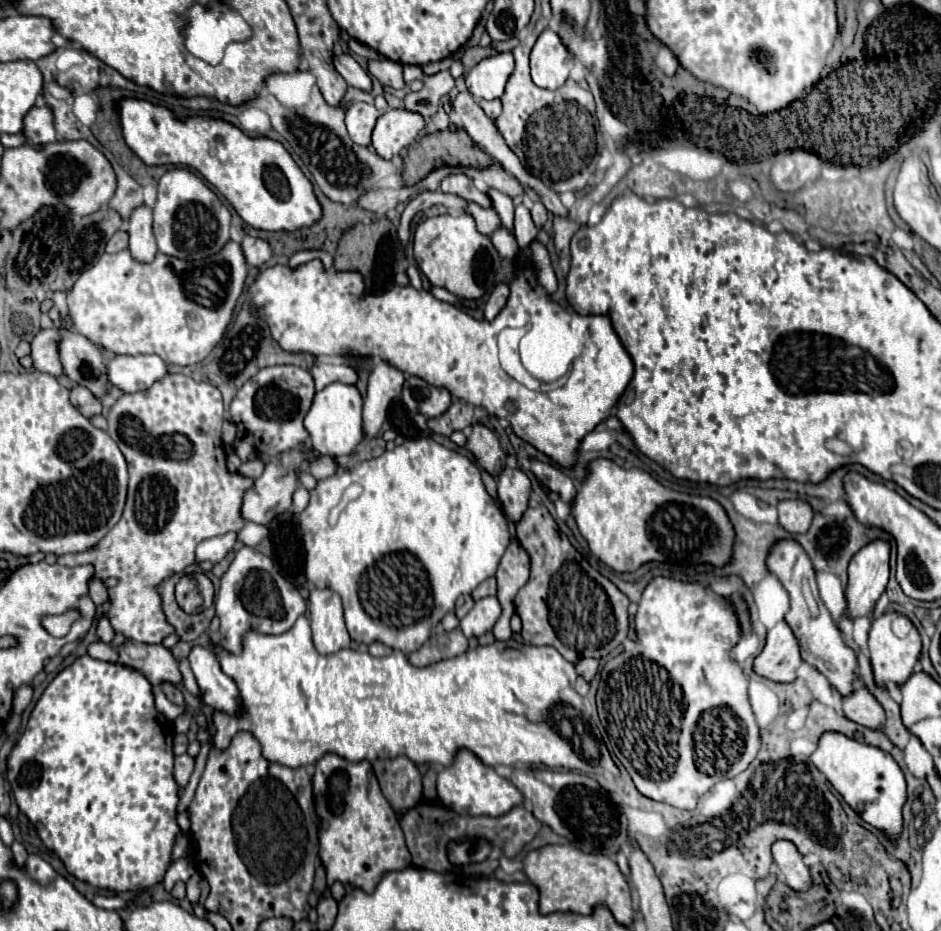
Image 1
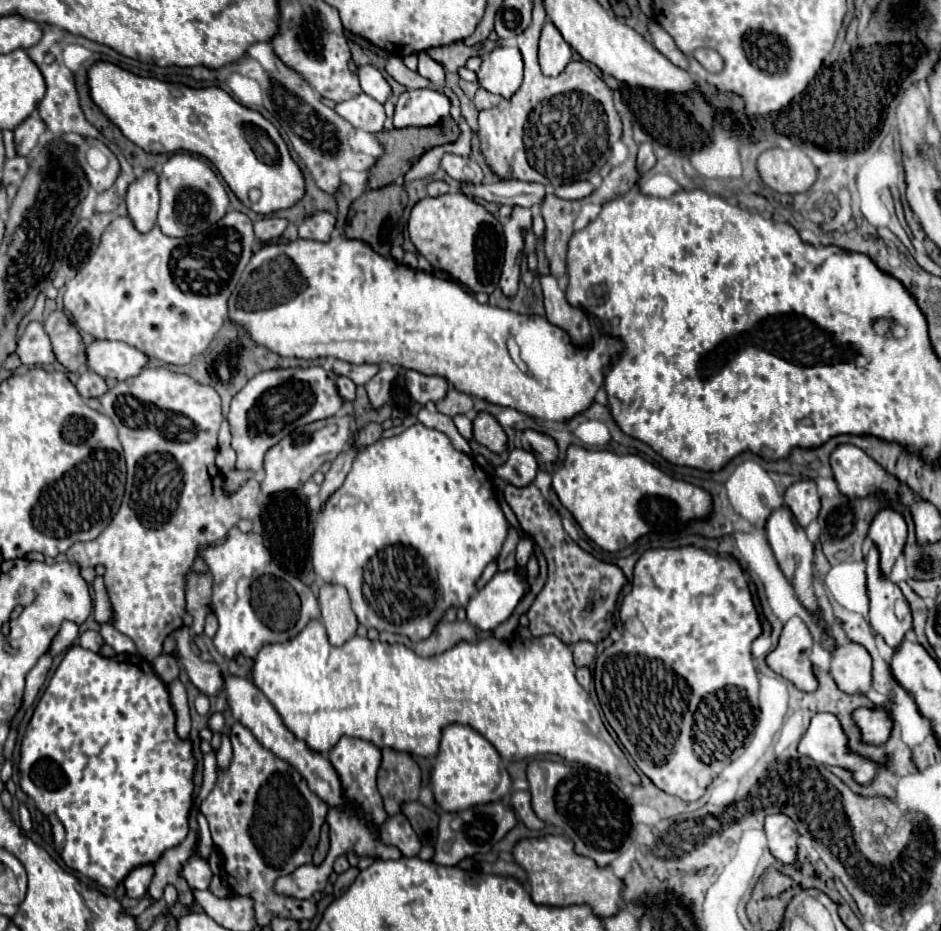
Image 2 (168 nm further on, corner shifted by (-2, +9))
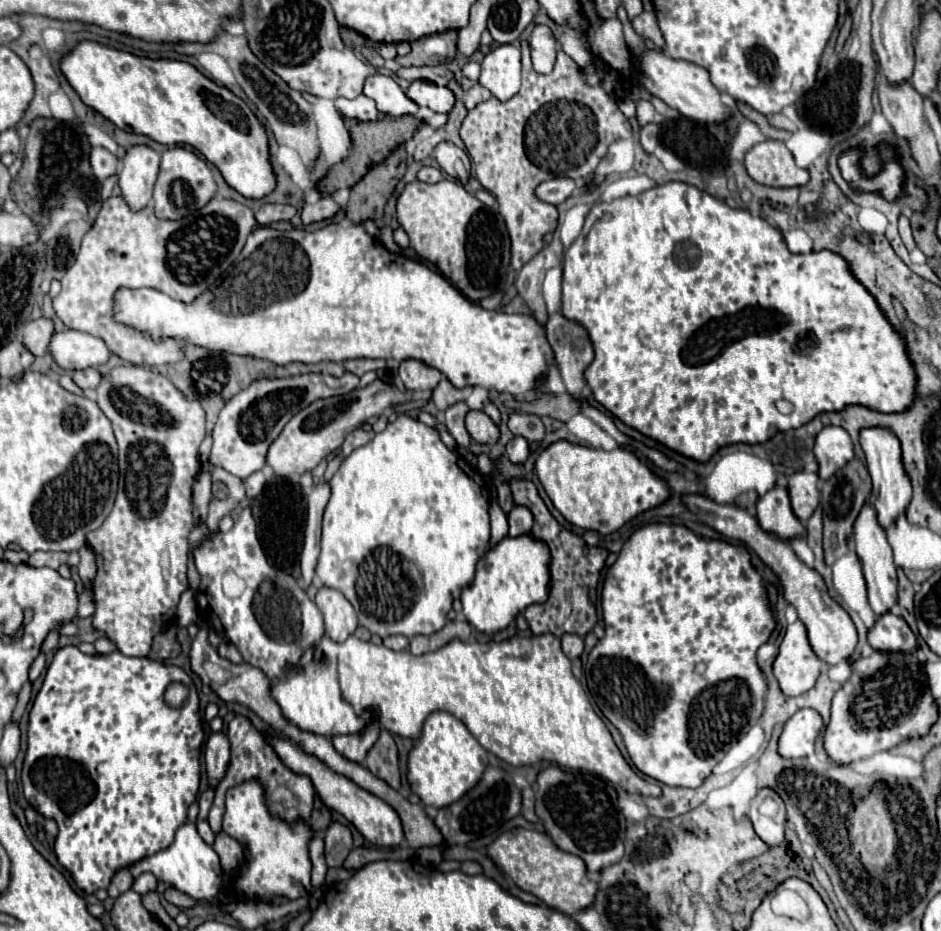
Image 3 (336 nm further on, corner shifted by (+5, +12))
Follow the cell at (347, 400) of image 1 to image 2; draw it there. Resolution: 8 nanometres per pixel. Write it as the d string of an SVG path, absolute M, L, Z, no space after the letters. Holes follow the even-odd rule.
M338 376L338 390L340 390L340 396L344 398L344 400L354 400L356 398L356 384L350 380L350 378L346 378L346 376Z

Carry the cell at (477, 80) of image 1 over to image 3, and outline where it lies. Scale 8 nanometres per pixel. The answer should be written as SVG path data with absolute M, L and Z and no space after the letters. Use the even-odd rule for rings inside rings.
M517 45L493 47L483 63L479 83L487 87L499 101L511 99L521 85L521 51Z

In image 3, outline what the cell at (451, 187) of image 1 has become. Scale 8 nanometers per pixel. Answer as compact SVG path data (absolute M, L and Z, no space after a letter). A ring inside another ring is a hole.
M439 143L433 151L437 163L441 165L441 169L451 175L453 179L459 179L463 185L469 181L471 177L471 161L467 157L467 153L459 147L455 147L453 143Z

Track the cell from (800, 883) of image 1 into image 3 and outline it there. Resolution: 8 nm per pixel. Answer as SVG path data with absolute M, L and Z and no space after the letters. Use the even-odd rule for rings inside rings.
M761 789L751 803L751 823L761 841L779 847L785 841L785 803L771 789Z

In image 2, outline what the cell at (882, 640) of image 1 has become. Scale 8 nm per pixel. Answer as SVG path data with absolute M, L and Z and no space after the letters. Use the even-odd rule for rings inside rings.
M876 546L870 548L866 556L866 576L868 576L868 594L870 594L870 626L876 634L882 634L884 640L896 648L904 634L912 628L912 618L896 616L896 602L904 600L898 584L890 582L880 572L880 552Z

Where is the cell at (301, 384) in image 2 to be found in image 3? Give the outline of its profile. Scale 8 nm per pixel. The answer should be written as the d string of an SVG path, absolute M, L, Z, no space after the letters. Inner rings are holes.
M305 373L279 379L257 379L243 391L239 391L219 413L213 429L213 449L211 463L223 467L225 471L247 479L251 473L263 469L269 445L277 439L287 421L309 407L317 399L327 399L333 395L345 395L359 387L359 377L345 373L343 377L331 377L329 373Z

